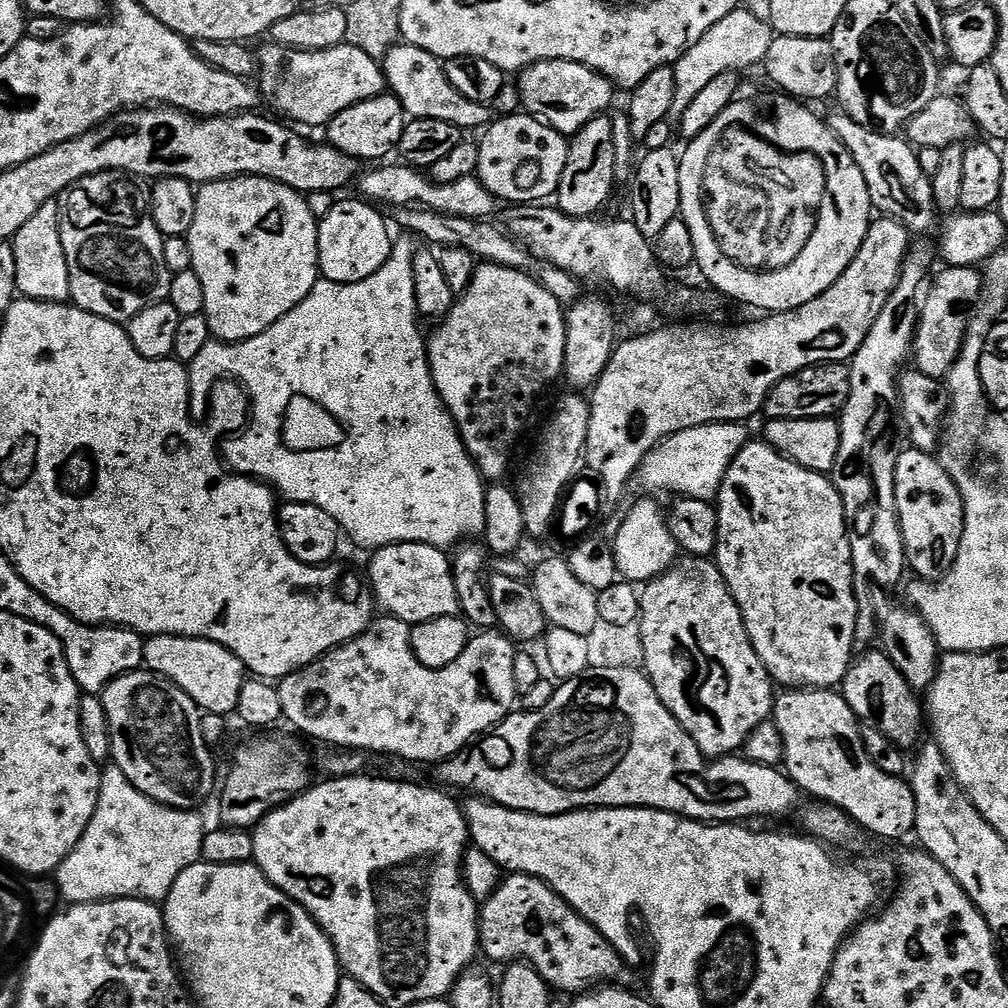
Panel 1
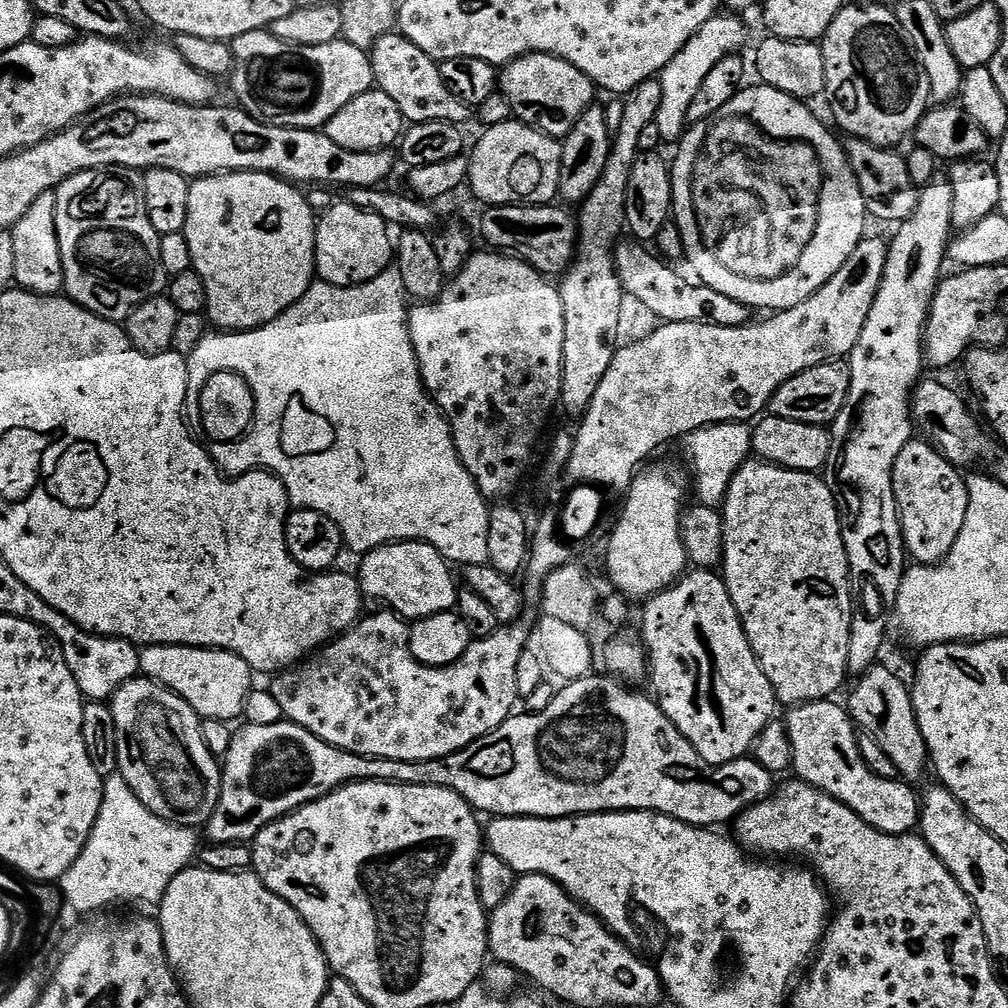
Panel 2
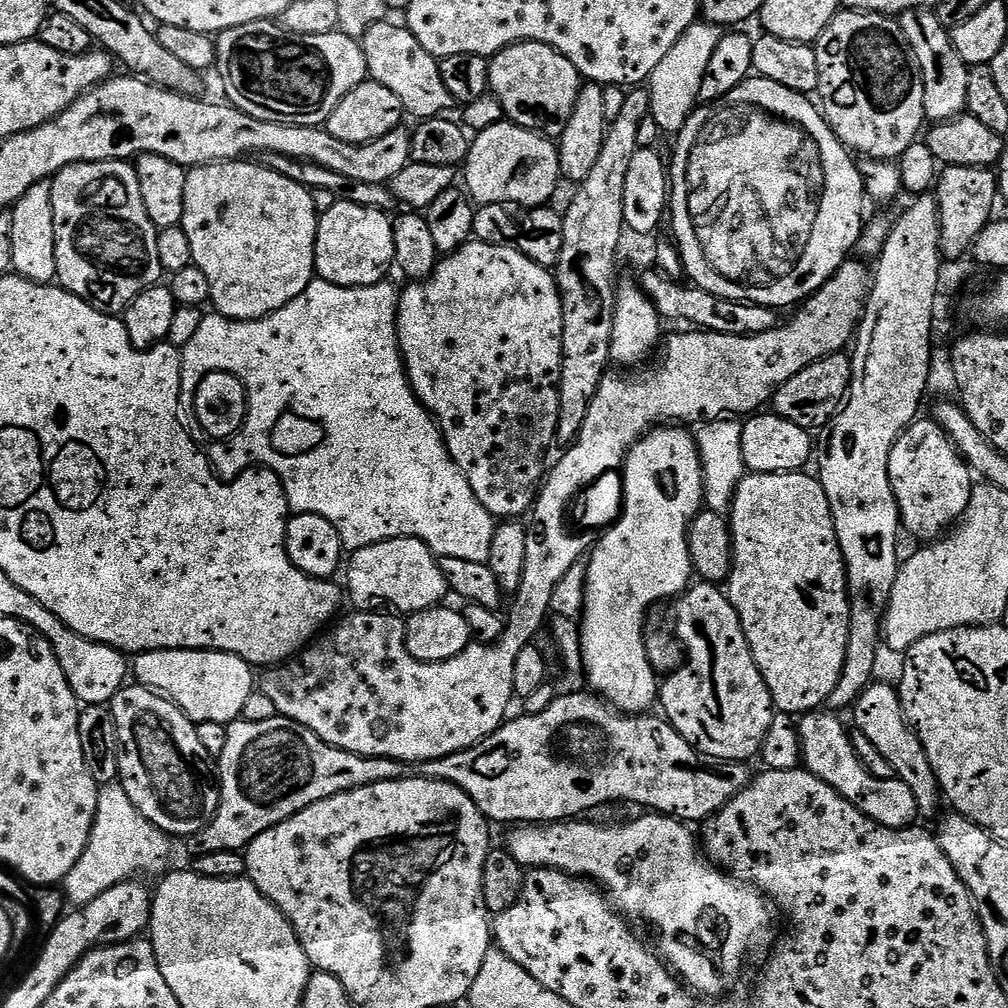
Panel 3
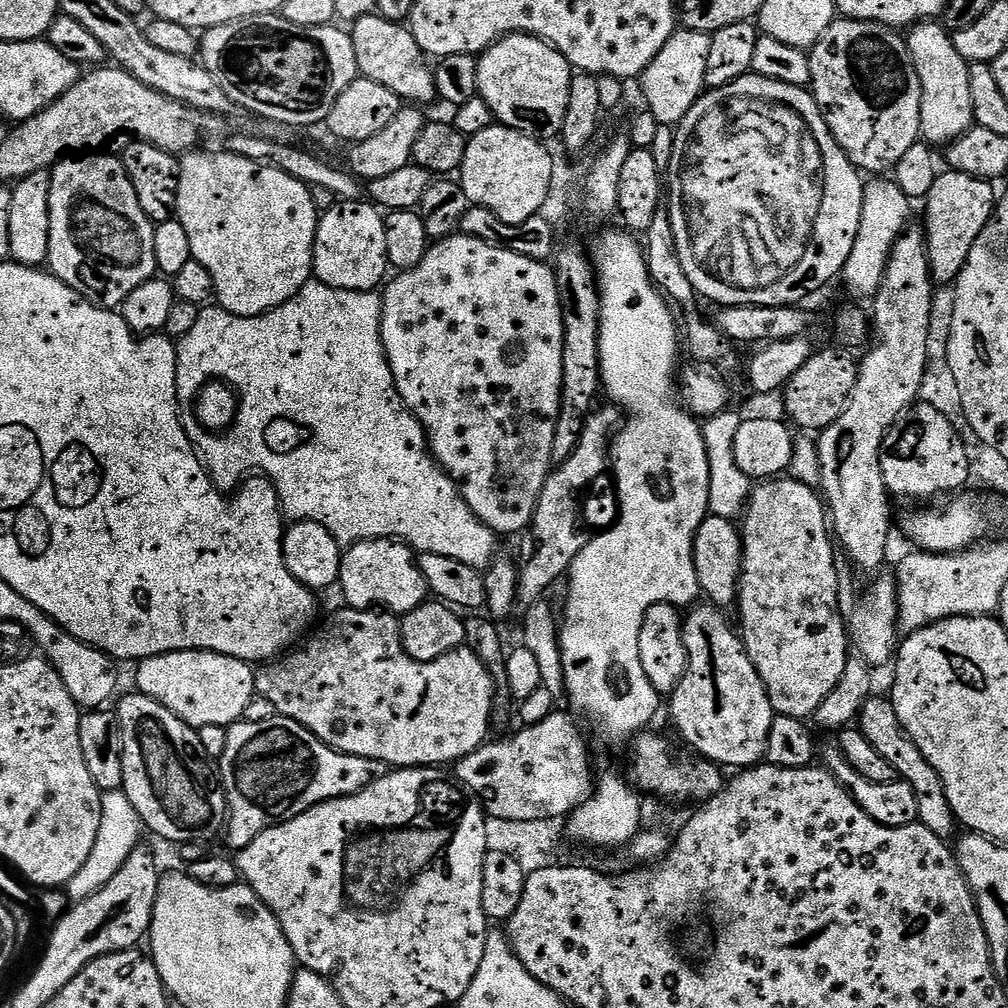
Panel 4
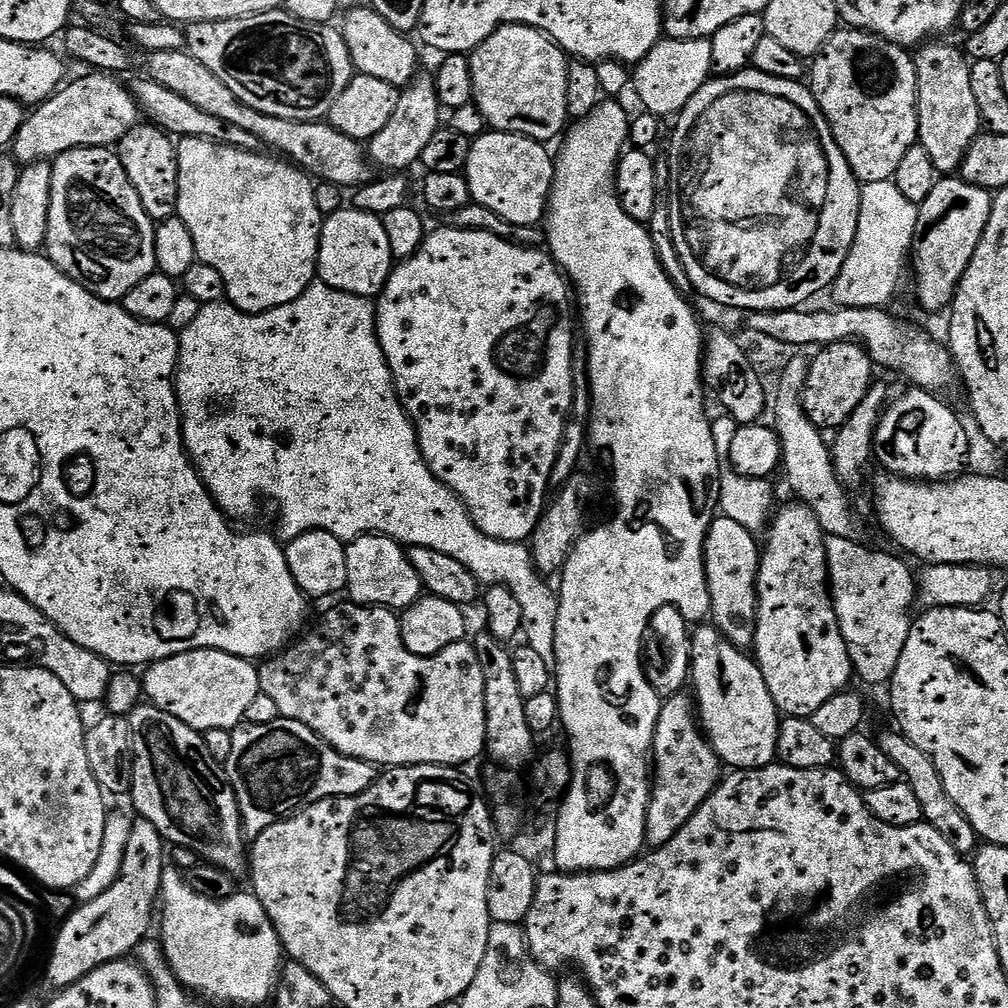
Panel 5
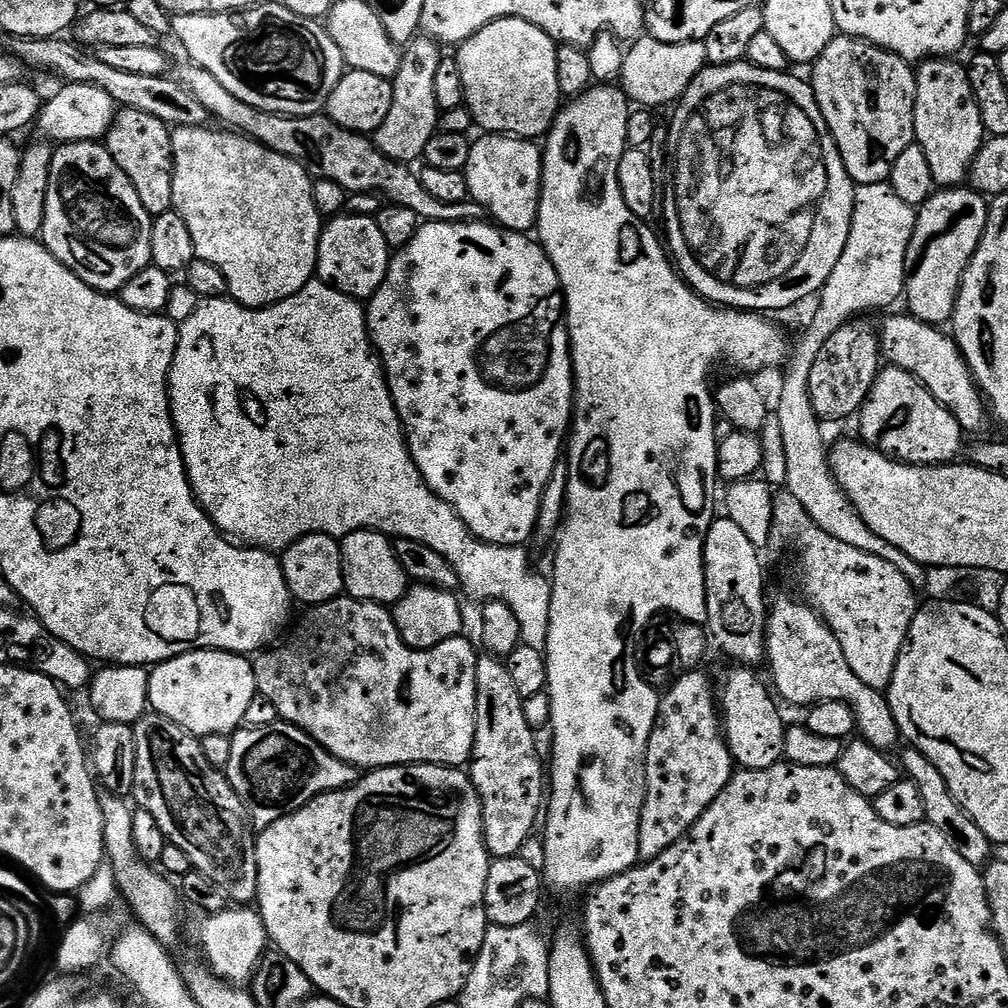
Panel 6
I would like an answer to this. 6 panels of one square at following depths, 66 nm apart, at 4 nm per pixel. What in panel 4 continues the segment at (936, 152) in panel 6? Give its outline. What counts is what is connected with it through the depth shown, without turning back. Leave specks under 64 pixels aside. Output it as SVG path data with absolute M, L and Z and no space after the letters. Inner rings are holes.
M921 22L907 33L908 48L918 70L918 82L922 86L920 107L920 134L929 145L947 146L974 127L974 101L970 98L970 65L958 54L952 41L953 33L940 22Z

